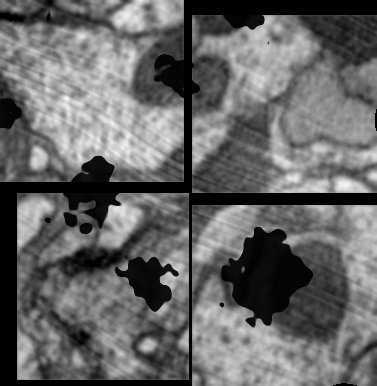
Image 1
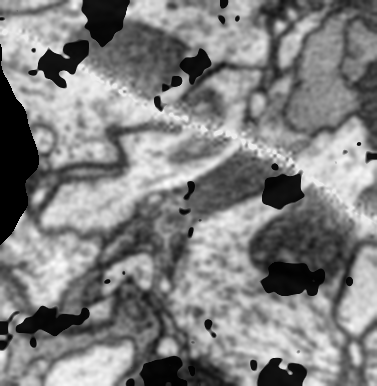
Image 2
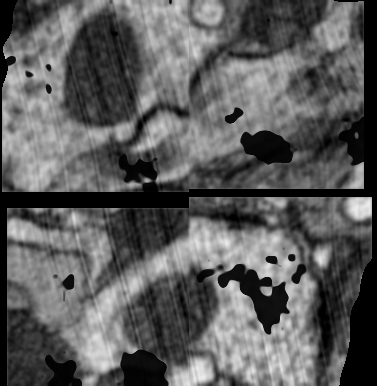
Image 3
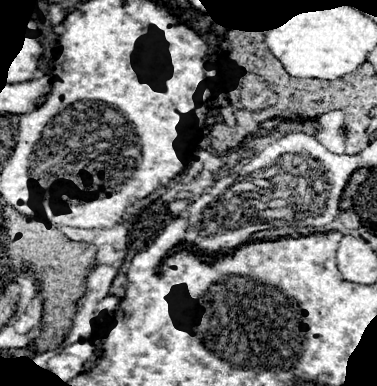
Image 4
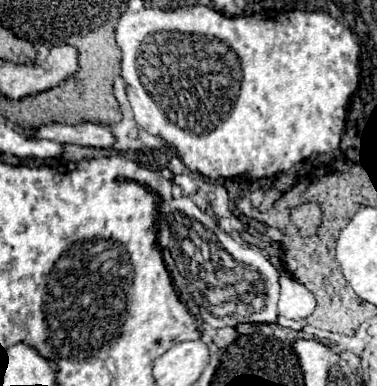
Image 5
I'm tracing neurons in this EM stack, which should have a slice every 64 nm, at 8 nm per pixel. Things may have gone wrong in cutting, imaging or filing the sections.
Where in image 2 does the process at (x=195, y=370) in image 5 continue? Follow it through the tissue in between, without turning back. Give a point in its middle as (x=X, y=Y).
(x=40, y=139)

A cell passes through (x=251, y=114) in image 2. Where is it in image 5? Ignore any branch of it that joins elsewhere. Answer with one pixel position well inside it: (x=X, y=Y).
(x=3, y=139)

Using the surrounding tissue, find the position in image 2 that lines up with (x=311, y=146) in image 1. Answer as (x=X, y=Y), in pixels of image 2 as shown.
(x=288, y=93)

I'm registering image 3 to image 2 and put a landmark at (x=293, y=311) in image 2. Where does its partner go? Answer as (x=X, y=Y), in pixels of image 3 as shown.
(x=229, y=331)

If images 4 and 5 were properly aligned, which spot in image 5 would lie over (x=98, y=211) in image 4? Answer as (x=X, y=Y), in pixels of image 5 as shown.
(x=149, y=109)

